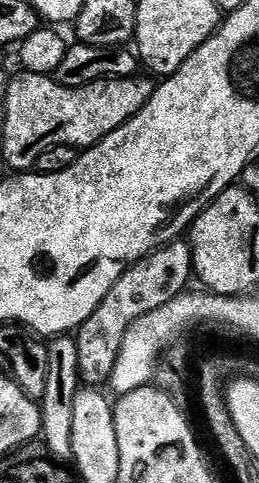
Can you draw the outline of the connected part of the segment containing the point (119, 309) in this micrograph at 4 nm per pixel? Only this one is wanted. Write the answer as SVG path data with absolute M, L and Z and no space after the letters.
M181 237L152 251L144 259L127 268L123 277L115 281L111 293L103 297L99 309L95 309L95 313L91 313L91 317L87 317L87 321L83 321L83 325L75 332L82 384L108 384L129 326L139 317L157 311L177 298L188 288L185 286L188 285L189 279L193 278L193 249Z

